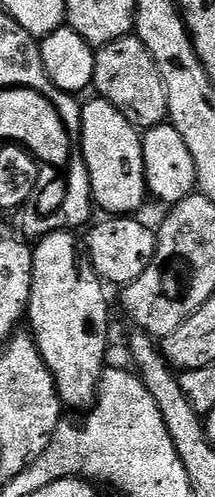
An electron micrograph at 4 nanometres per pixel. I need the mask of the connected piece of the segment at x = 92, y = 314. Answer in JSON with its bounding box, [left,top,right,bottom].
[26,231,108,410]

